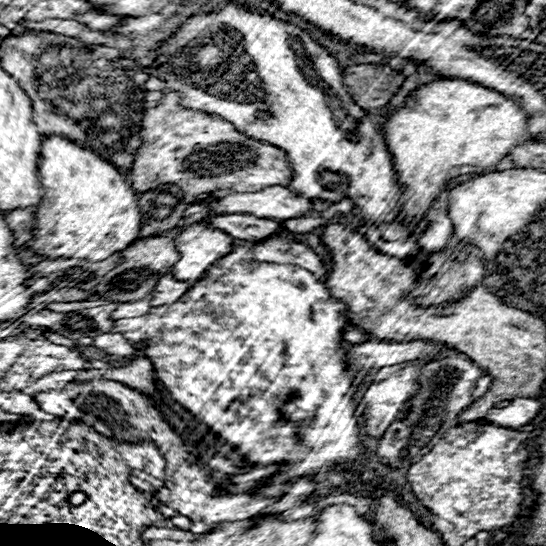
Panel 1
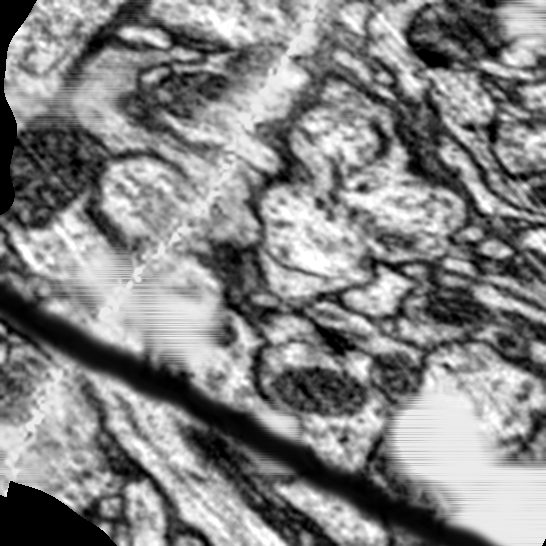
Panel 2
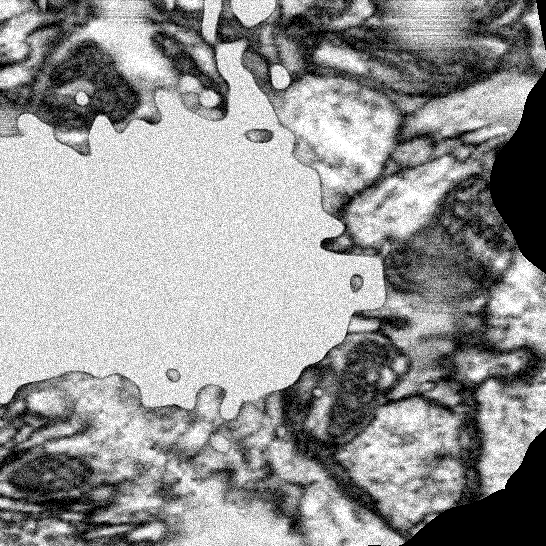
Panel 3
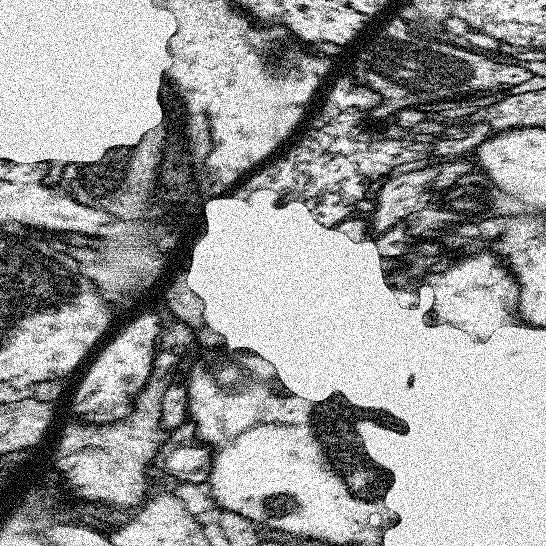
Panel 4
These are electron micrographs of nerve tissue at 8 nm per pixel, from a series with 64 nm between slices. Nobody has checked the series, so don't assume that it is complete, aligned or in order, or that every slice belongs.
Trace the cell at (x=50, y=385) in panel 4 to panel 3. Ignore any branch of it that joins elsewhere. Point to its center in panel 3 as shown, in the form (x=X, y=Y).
(x=416, y=152)

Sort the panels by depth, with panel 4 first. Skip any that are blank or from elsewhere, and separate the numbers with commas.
4, 3, 1, 2

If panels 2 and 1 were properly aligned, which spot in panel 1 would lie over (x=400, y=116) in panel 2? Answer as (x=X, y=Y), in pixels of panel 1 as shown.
(x=262, y=453)

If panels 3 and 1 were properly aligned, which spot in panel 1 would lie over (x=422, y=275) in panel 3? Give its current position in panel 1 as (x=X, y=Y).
(x=513, y=291)

